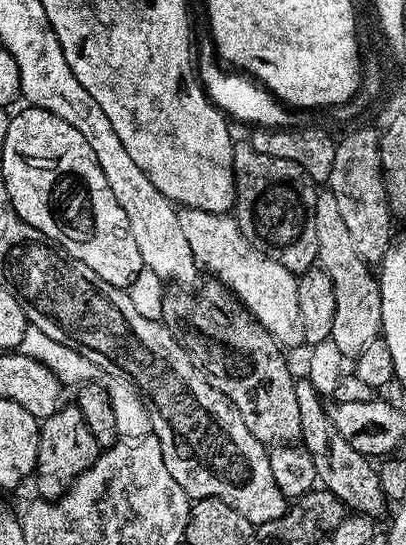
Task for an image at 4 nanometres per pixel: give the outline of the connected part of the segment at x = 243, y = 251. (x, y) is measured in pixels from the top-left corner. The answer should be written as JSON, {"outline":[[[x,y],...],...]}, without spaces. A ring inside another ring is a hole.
{"outline":[[[183,207],[178,212],[180,229],[192,249],[195,263],[211,271],[217,282],[230,288],[235,299],[254,316],[264,330],[278,340],[283,348],[303,346],[306,343],[304,317],[300,315],[299,276],[284,269],[280,261],[264,251],[259,251],[244,237],[233,214],[208,213],[204,209]]]}

